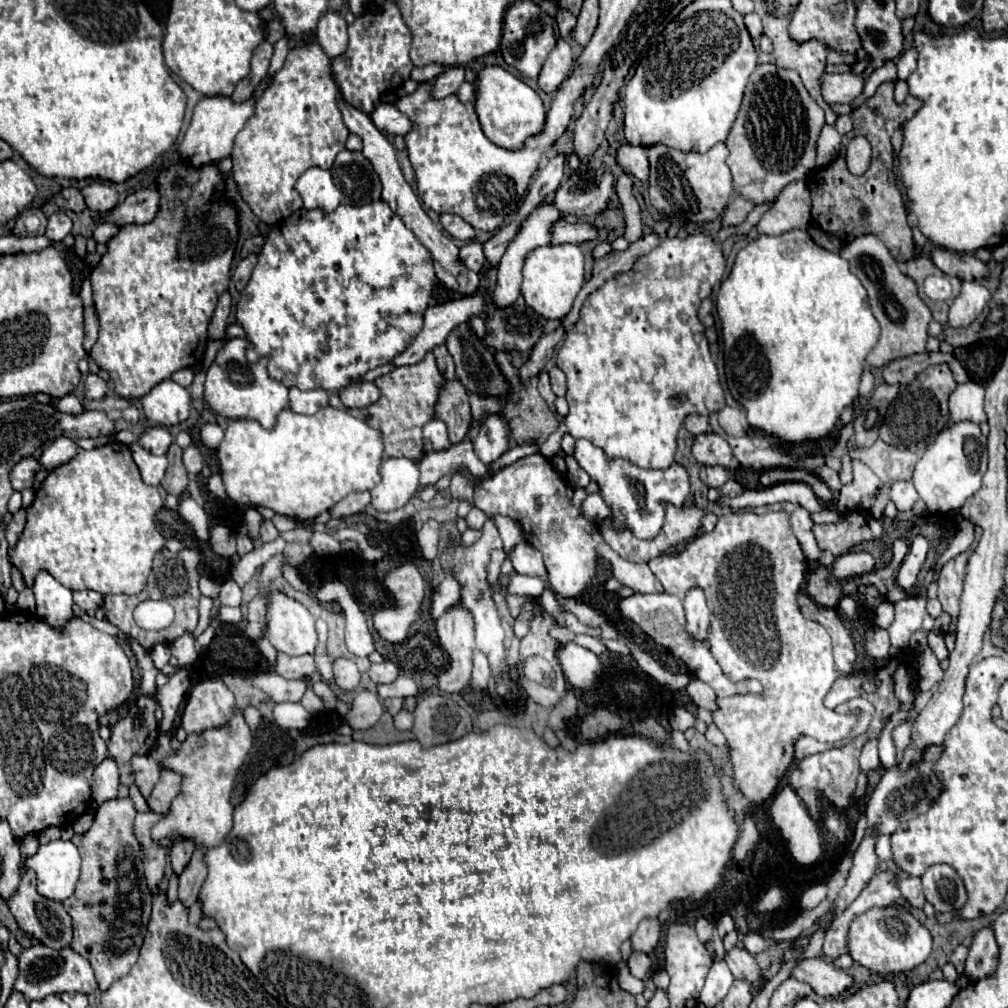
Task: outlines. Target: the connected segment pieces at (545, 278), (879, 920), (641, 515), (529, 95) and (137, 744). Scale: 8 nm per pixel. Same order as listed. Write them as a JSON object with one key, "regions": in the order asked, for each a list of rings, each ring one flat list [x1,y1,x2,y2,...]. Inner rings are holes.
{"regions":[[[576,244,542,246,530,252,522,268,522,296,526,304,544,318,562,320,572,310,572,302,584,284,584,262,584,254]],[[872,908,858,916,850,926,848,936,850,956,874,974,888,976,898,972,908,972,920,966,932,952,930,932,904,908]],[[576,440,574,458,578,460,580,468,588,472,592,482,600,486,600,496,610,508,614,530,630,530,640,540,652,540,656,534,660,534,666,518,664,504,674,504,680,508,690,496,688,470,680,462,672,462,672,466,666,470,644,470,628,460,610,460,604,450,588,440]],[[484,66,476,76,474,86,476,86,476,96,474,96,476,114,490,142,508,150,516,150,522,148,528,136,542,132,544,118,546,118,542,98,520,78,516,78,514,74,510,74,500,66]],[[140,696,128,710,128,716,112,728,108,754,116,760,120,768,120,784,134,784,134,770,130,766,130,758,136,754,148,754,152,742,156,742,158,738,158,722,154,718,154,710,156,700]]]}

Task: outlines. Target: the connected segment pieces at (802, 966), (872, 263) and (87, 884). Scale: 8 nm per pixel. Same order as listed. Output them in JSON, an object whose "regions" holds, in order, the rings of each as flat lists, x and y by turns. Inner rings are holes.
{"regions":[[[822,958,802,960,792,970,792,976,810,984,812,990,824,998,840,996,844,990,848,990,854,984,854,978,848,972,834,968,834,964,828,964]],[[872,234,860,236,860,238,854,238,850,244,846,244,846,248,840,252,840,256,850,262,852,274,856,274,860,278,862,286,868,292,870,310,876,316,876,320,880,322,880,338,878,338,876,346,872,348,872,352,868,354,866,362,870,366,886,366,890,360,924,352,926,338,928,338,926,330,932,320,930,308,918,298,914,280,900,272,898,262,892,258,886,244]],[[130,796,108,800,98,808,92,828,80,842,82,872,76,892,64,902,74,928,70,946,82,958,88,958,102,992,130,972,150,920,152,894,142,872,142,850,134,836,134,818,136,808]]]}

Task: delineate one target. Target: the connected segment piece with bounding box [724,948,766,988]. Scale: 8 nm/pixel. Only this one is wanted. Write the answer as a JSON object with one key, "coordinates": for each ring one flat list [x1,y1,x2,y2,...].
{"coordinates":[[734,948,726,954,724,958,728,962,728,966,732,968,732,974,734,978,740,978,740,980,746,980,752,988,762,988,766,984,764,976,762,976,762,970,758,966,758,962,754,960,754,956,750,956,746,950,742,948]]}

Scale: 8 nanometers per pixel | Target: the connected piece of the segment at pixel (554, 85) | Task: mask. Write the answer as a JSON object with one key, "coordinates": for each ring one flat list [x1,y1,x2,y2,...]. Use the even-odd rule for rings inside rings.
{"coordinates":[[560,38,556,42,556,48,550,52,550,56,546,58,546,62,544,62,542,70,540,70,538,86,544,92,554,92,564,82,564,78,570,74,570,70,572,70,572,50]]}

